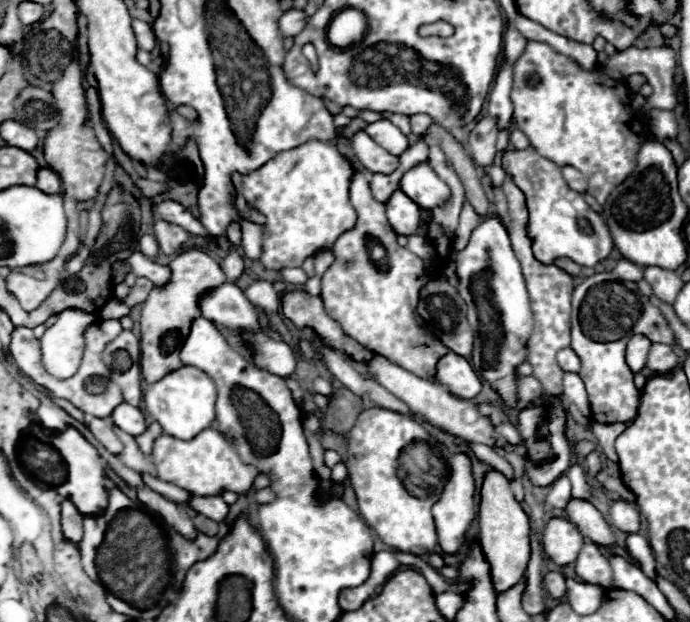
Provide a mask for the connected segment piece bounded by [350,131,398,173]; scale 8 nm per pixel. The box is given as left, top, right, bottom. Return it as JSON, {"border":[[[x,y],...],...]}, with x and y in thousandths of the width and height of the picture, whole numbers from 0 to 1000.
{"border":[[[516,211],[507,223],[513,252],[519,262],[542,278],[568,278],[577,265],[577,252],[565,249],[559,240],[554,240],[545,227],[533,220],[530,211]]]}

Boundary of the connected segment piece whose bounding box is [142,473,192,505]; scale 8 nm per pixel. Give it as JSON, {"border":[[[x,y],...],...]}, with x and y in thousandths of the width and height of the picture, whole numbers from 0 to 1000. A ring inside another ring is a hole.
{"border":[[[209,760],[206,770],[209,770],[209,777],[212,777],[217,786],[235,793],[241,802],[246,802],[246,805],[252,805],[252,809],[258,809],[258,812],[275,812],[278,796],[275,796],[272,789],[267,789],[267,786],[249,780],[249,777],[232,773],[229,767],[220,767],[220,764],[214,764],[214,760]]]}

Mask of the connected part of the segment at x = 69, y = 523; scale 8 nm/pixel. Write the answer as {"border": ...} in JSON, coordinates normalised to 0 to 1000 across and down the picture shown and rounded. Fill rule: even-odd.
{"border":[[[101,802],[90,805],[90,854],[99,870],[110,873],[119,867],[119,834],[122,828],[110,818]]]}

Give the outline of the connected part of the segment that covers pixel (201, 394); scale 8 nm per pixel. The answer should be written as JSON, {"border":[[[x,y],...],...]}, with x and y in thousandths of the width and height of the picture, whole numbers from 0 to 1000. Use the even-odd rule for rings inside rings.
{"border":[[[264,590],[252,600],[243,600],[232,613],[214,619],[209,629],[209,651],[214,667],[235,683],[235,690],[258,706],[281,706],[290,693],[307,683],[313,648],[313,622],[310,613],[281,590]]]}

